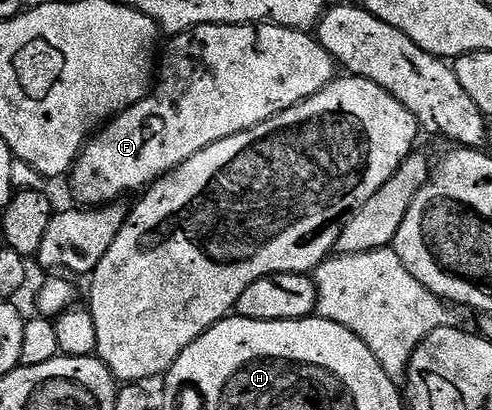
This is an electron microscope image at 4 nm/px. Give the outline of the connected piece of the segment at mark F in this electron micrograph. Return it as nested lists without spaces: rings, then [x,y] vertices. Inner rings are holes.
[[[203,24],[202,26],[192,26],[190,30],[184,30],[179,35],[168,39],[169,47],[164,47],[159,58],[159,81],[152,87],[151,93],[143,100],[139,100],[131,108],[109,119],[100,130],[96,131],[85,143],[80,156],[73,163],[71,179],[73,178],[73,190],[77,193],[76,205],[81,208],[102,208],[121,200],[124,194],[129,194],[132,190],[136,192],[144,191],[153,185],[159,178],[170,174],[172,170],[182,166],[195,152],[223,140],[227,136],[235,136],[239,132],[247,132],[267,120],[271,120],[276,114],[281,114],[287,108],[299,104],[304,98],[315,96],[333,81],[338,73],[339,67],[329,53],[317,43],[316,37],[312,33],[304,30],[293,30],[290,26],[275,26],[272,24],[246,24],[243,26],[220,26],[219,24]]]

